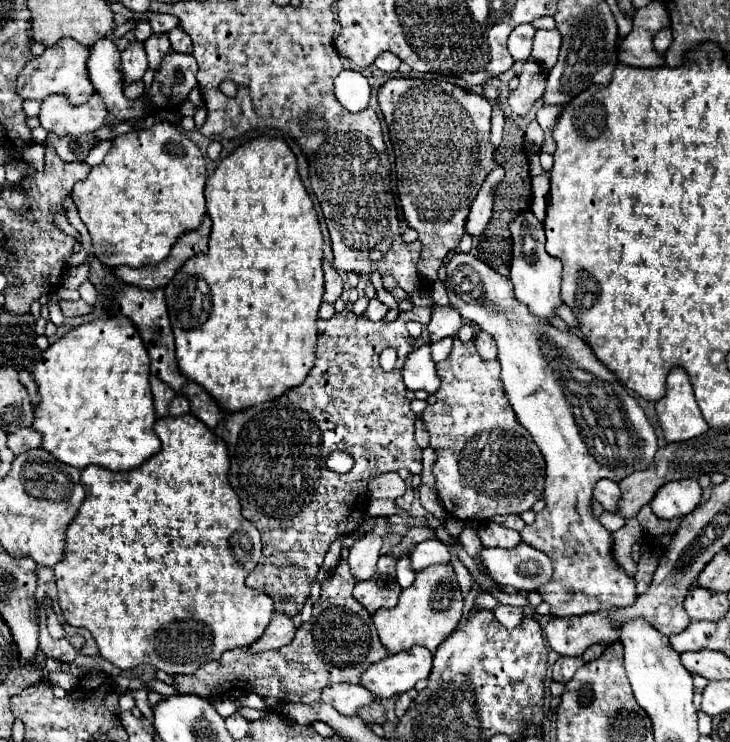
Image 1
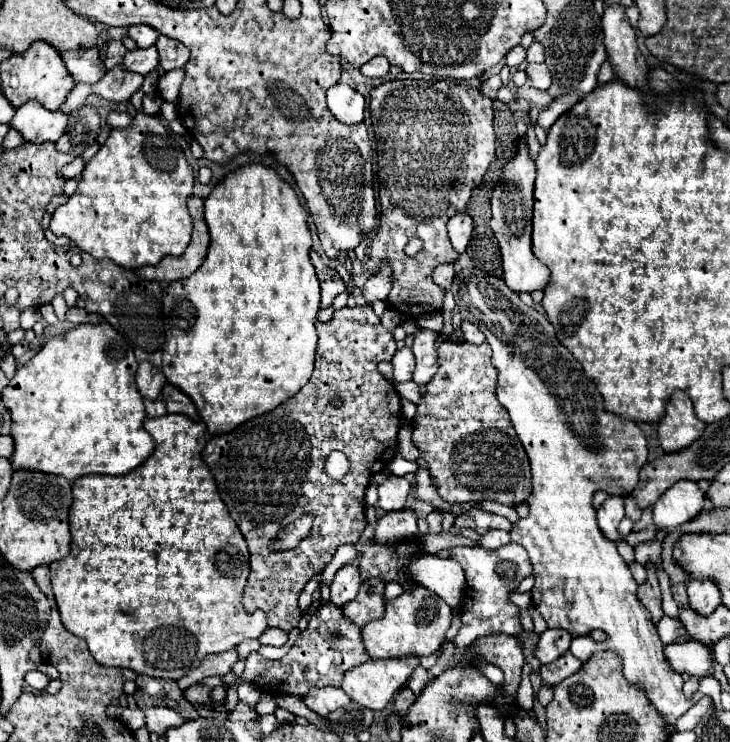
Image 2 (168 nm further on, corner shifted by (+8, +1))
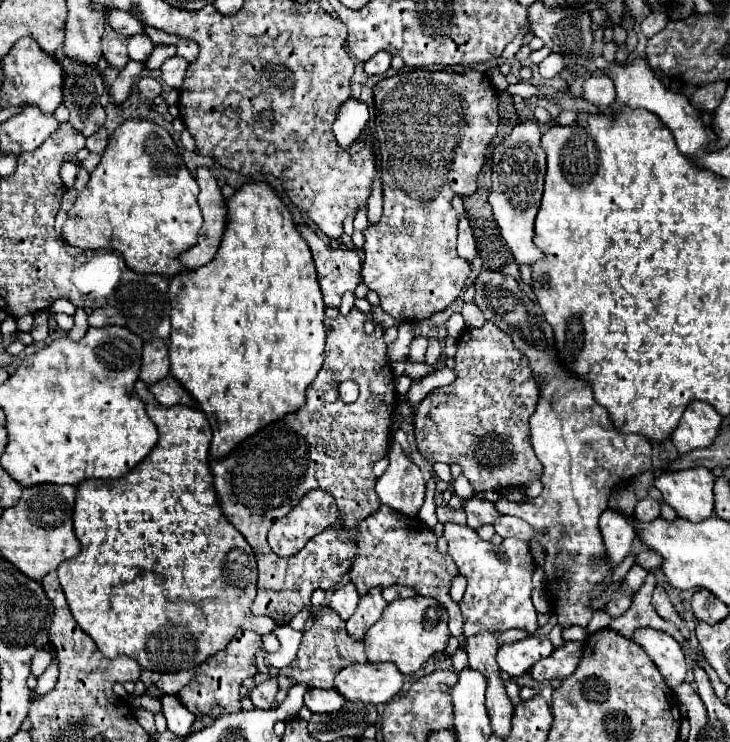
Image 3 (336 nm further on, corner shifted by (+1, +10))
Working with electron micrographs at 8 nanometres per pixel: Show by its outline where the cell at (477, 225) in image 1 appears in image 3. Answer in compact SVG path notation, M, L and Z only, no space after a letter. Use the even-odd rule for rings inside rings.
M456 196L452 200L454 210L460 216L460 224L458 224L458 254L462 258L466 258L468 262L472 262L472 258L476 256L476 244L474 244L474 236L472 236L472 228L470 228L470 220L468 220L468 212L462 204L462 198Z

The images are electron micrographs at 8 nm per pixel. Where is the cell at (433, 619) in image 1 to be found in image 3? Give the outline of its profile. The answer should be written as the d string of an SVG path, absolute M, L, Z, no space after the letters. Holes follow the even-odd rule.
M414 596L404 600L394 600L384 608L382 618L372 624L364 636L366 656L370 662L394 662L402 674L412 674L420 670L430 656L444 652L448 646L448 614L446 608L436 598Z

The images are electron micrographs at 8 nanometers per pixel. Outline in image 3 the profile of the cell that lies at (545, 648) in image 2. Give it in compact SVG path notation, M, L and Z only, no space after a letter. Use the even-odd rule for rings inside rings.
M528 636L520 642L504 644L498 650L496 662L502 672L510 676L520 676L528 668L532 668L534 662L548 658L554 652L554 646L548 636Z

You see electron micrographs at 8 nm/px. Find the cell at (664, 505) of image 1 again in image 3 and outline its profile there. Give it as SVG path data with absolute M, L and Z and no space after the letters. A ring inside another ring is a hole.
M690 468L680 472L660 474L654 486L662 492L666 504L670 504L676 514L690 522L702 522L714 512L712 494L714 476L706 468Z

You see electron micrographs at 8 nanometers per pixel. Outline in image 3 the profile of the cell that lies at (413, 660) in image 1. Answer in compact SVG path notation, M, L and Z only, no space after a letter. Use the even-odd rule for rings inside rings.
M374 662L352 664L352 666L342 668L334 680L334 688L342 696L346 696L346 700L362 700L362 702L370 702L376 706L390 702L400 692L402 684L404 684L404 676L392 662L382 662L378 666L374 666Z

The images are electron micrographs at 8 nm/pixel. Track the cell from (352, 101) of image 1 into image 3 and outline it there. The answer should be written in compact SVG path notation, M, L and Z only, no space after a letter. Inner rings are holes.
M350 96L338 106L336 120L334 120L334 134L342 148L348 148L362 132L368 122L368 106L360 98Z

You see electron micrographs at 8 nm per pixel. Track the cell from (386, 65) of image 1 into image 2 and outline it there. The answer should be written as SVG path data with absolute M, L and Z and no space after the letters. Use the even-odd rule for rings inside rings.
M373 57L359 69L367 77L387 77L389 75L389 61L383 57Z

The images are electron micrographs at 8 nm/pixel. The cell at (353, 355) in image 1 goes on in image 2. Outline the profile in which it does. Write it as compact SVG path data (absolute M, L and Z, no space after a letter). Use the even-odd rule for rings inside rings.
M369 305L355 309L345 307L335 311L335 317L329 323L317 321L315 325L319 333L319 345L315 355L315 371L309 383L295 397L279 405L275 411L251 419L227 435L211 437L203 451L203 459L209 471L213 473L219 495L227 505L239 531L243 533L251 553L251 573L243 593L245 611L265 611L269 627L277 627L287 633L299 623L297 597L303 591L303 587L327 567L339 545L355 545L361 539L367 527L367 485L375 473L383 471L391 463L397 447L397 431L401 425L399 395L395 387L377 369L379 361L391 361L391 357L397 351L397 345L393 333L381 325L373 309ZM333 395L339 395L343 399L343 405L339 409L329 403ZM331 451L343 451L349 459L349 471L341 481L333 481L325 473L325 459ZM303 513L313 515L311 533L299 543L297 549L273 553L269 549L273 537L293 519L299 519L299 515Z

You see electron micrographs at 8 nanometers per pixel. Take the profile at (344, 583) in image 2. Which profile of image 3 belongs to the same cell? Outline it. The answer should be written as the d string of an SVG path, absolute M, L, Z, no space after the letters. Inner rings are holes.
M344 582L332 594L330 606L340 614L340 618L348 620L354 614L356 606L358 606L358 600L360 600L360 594L358 594L358 590L354 590L354 584L352 582Z

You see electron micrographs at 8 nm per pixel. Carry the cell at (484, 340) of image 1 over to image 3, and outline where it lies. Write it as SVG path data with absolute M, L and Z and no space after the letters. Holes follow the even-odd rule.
M464 304L462 306L462 316L464 316L466 326L470 326L470 328L482 328L484 322L486 322L482 312L480 312L480 308L476 304Z

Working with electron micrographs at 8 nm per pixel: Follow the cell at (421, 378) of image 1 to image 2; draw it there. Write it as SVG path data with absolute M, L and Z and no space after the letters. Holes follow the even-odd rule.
M399 347L395 357L393 357L393 375L395 375L395 383L401 383L401 381L409 381L413 377L413 371L415 371L415 355L409 347Z

